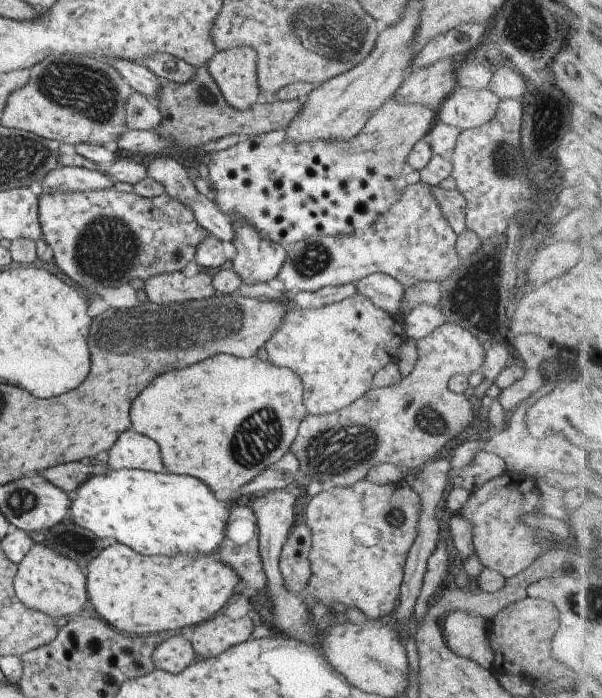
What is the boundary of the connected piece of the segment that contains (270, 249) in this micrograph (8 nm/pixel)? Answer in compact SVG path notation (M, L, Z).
M229 220L232 226L230 244L235 248L233 270L240 276L241 284L263 284L277 274L285 258L285 247L278 242L261 237L247 221Z

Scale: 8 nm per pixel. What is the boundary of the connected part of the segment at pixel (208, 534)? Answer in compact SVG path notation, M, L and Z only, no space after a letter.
M141 469L107 471L99 476L92 474L70 495L69 518L75 524L87 528L97 538L115 538L133 552L143 556L159 555L172 557L187 555L192 559L215 556L224 543L225 525L229 518L230 505L215 499L214 494L195 477L175 473L154 473Z

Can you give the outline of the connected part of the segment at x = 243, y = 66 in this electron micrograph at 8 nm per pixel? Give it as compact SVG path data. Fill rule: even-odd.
M252 48L215 52L205 67L231 108L242 111L257 103L256 52Z

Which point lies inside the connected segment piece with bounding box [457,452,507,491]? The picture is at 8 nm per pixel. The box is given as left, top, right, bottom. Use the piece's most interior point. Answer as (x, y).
(486, 466)

